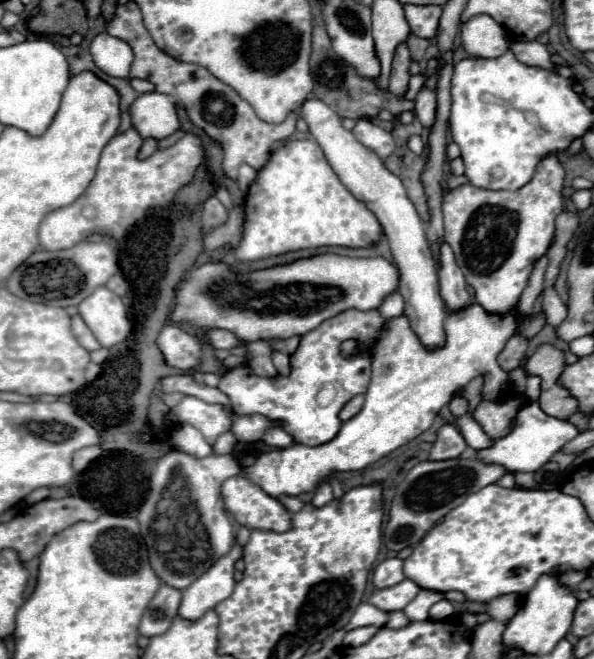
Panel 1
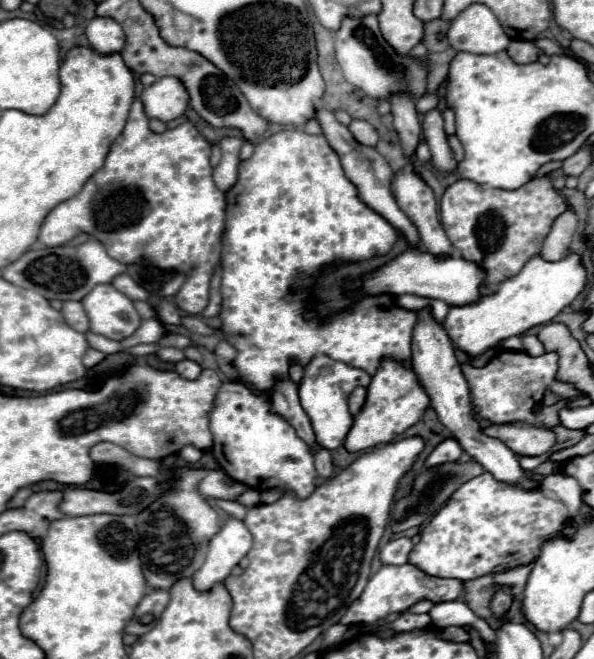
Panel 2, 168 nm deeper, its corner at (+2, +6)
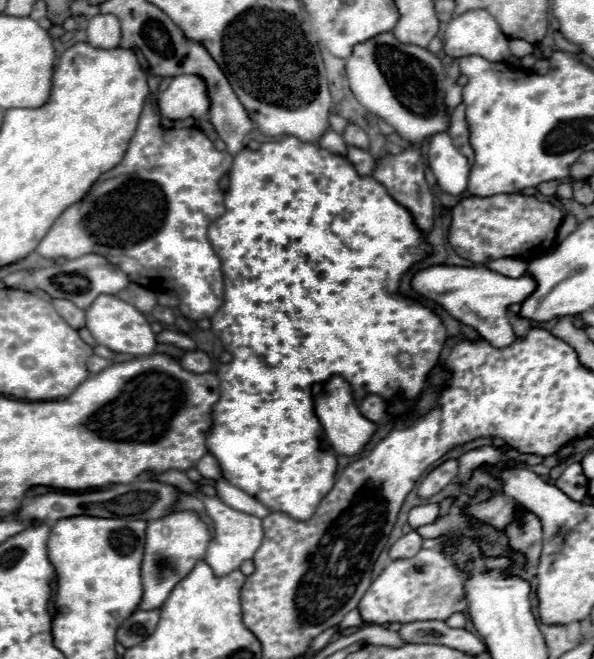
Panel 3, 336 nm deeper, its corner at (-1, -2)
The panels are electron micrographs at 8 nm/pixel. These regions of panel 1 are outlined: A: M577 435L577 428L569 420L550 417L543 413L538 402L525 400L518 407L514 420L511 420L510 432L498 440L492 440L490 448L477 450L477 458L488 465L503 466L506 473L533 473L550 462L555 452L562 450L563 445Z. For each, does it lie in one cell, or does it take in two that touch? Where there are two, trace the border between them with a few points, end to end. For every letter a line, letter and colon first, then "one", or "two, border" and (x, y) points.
A: one

